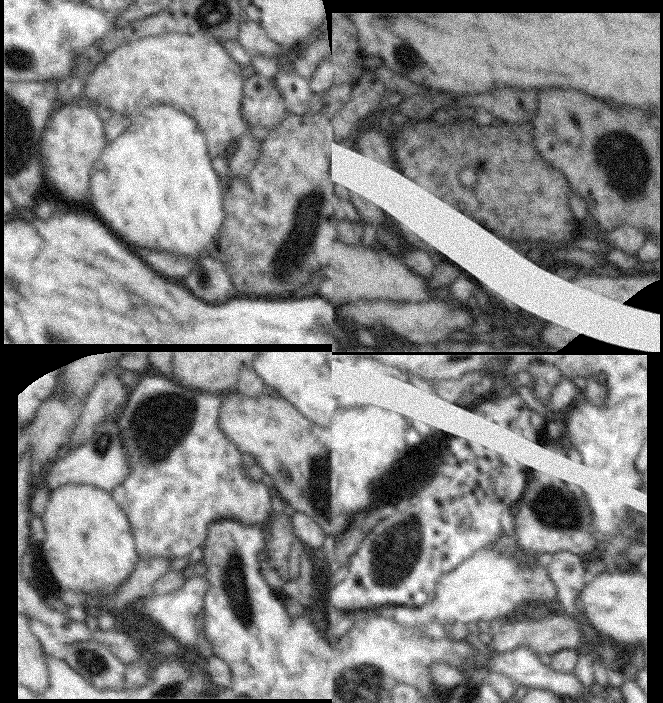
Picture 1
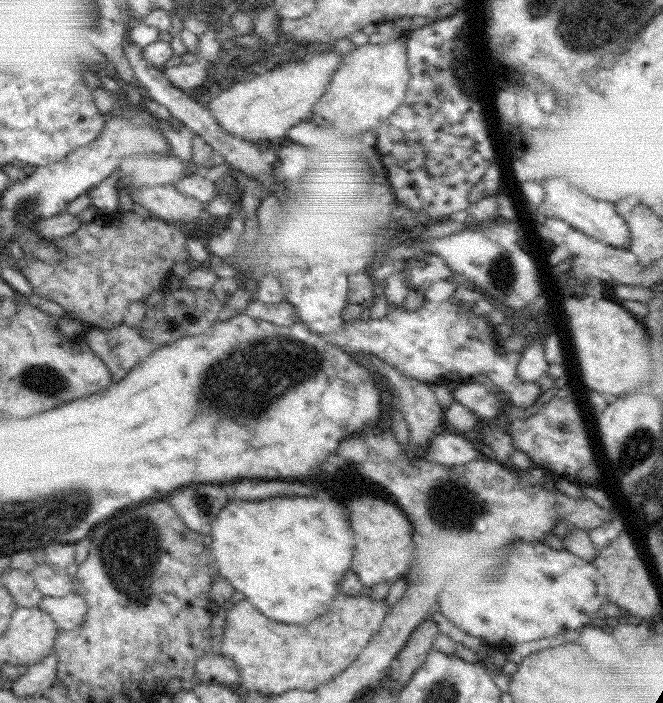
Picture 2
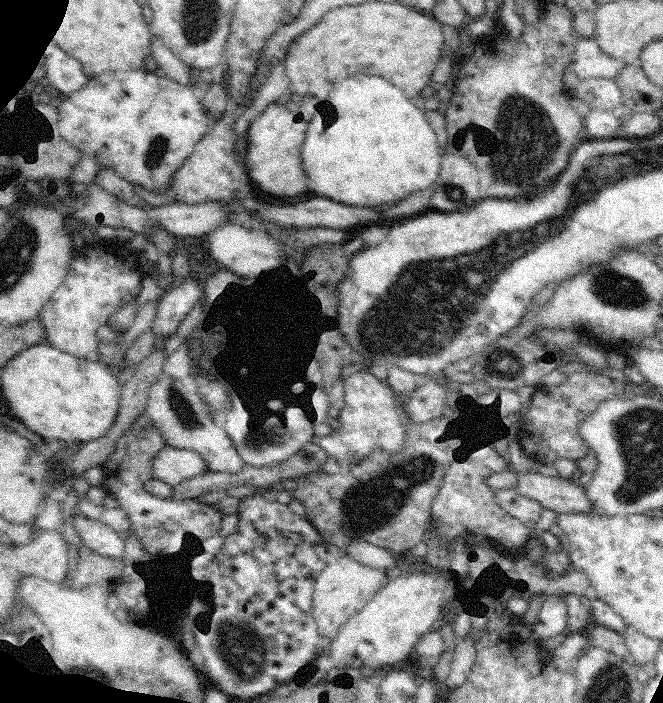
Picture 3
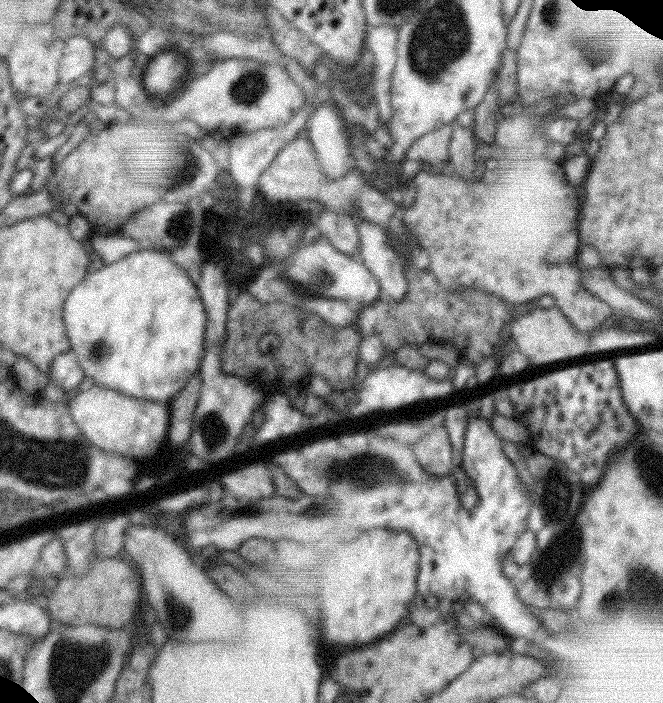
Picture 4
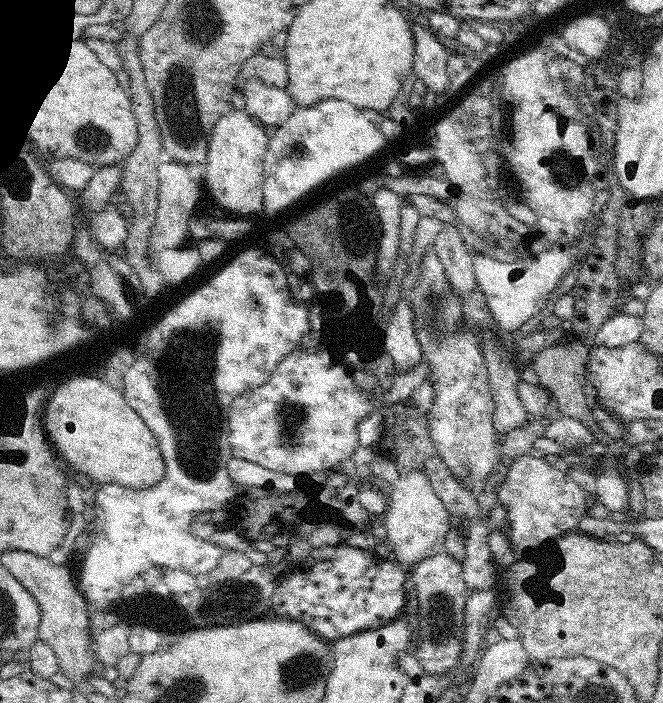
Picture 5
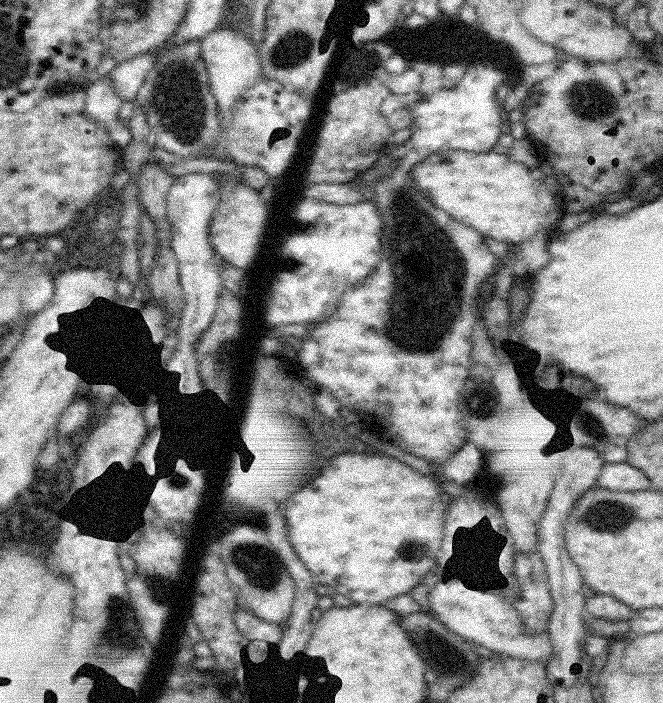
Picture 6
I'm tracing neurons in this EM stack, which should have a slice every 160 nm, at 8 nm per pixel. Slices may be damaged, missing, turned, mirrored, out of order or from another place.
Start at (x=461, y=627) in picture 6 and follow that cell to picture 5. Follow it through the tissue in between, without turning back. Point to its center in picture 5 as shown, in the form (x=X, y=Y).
(x=272, y=105)

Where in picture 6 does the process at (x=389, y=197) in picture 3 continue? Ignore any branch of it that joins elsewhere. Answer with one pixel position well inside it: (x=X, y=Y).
(x=369, y=529)

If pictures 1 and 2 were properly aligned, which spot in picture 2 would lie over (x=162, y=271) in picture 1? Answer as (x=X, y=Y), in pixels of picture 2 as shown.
(x=236, y=484)

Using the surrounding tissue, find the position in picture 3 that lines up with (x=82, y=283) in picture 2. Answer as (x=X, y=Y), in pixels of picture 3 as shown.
(x=591, y=399)

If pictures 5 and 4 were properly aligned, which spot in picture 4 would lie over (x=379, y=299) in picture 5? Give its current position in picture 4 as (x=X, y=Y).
(x=325, y=302)

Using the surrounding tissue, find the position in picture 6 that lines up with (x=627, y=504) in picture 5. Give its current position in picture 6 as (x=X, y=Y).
(x=18, y=263)

